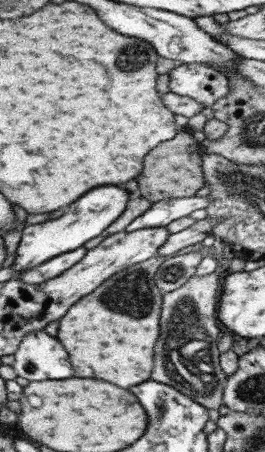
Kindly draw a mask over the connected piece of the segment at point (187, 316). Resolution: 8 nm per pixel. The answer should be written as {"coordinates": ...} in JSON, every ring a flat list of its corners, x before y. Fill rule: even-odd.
{"coordinates":[[192,275,178,289,162,294,159,313,158,341,154,345,152,379,187,395,207,410,222,405,221,394,226,384,216,343,223,331,217,321,218,275]]}

